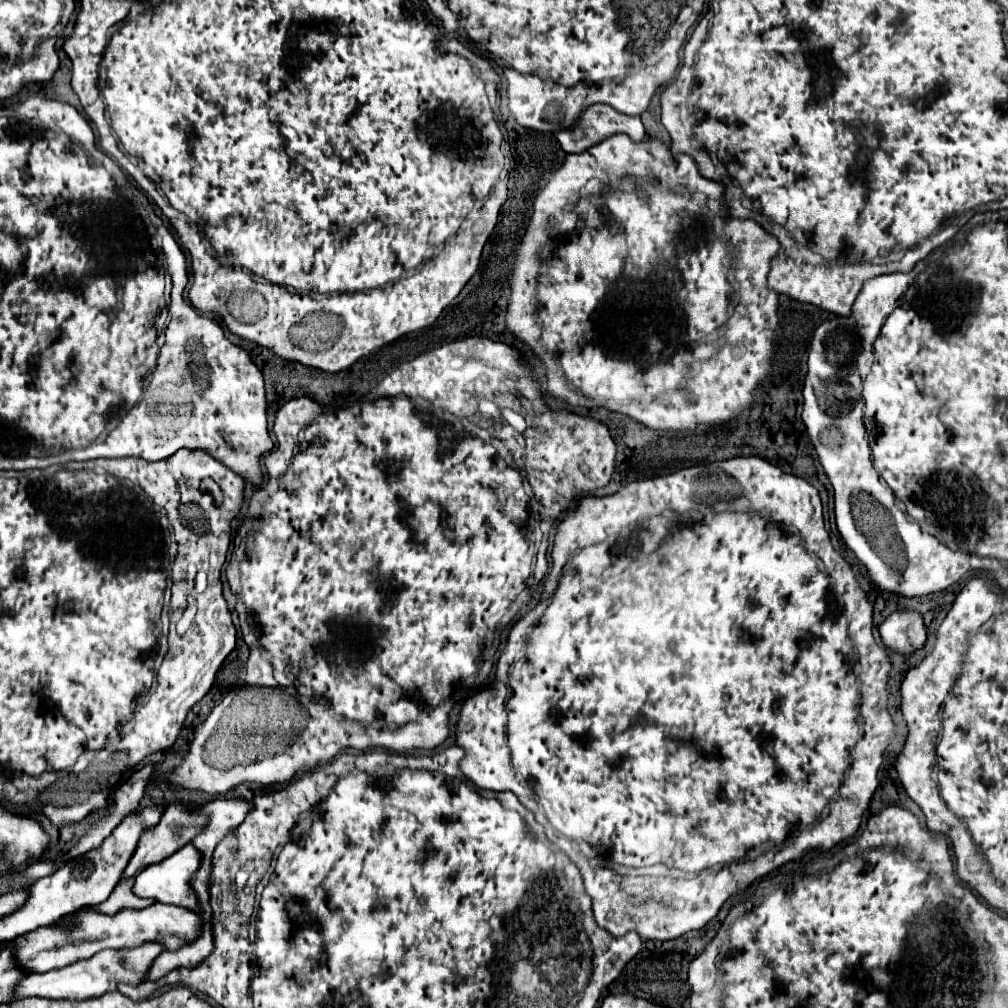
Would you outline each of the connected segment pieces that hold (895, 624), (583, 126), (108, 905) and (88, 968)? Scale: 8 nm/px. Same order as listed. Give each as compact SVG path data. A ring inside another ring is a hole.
M897 611L887 617L881 623L879 633L883 645L899 655L913 655L925 645L927 639L921 615L909 611Z
M593 105L581 115L581 123L573 129L555 133L565 153L581 153L615 133L627 133L635 143L645 137L645 129L639 117L623 115L609 105Z
M135 877L121 879L121 883L117 883L117 887L113 889L113 893L109 895L107 901L103 901L95 907L89 907L89 909L93 909L95 913L103 913L103 915L115 915L123 909L145 909L145 907L153 905L155 903L153 899L141 899L131 891L133 881L135 881Z
M149 941L139 947L131 949L105 949L97 955L93 955L87 961L77 961L71 963L63 969L53 969L47 973L31 973L25 977L19 987L17 987L17 999L25 997L45 997L45 999L71 999L71 1001L85 1001L85 999L95 999L101 997L109 991L115 991L119 983L137 987L145 981L145 975L153 963L153 959L165 951L161 943Z

